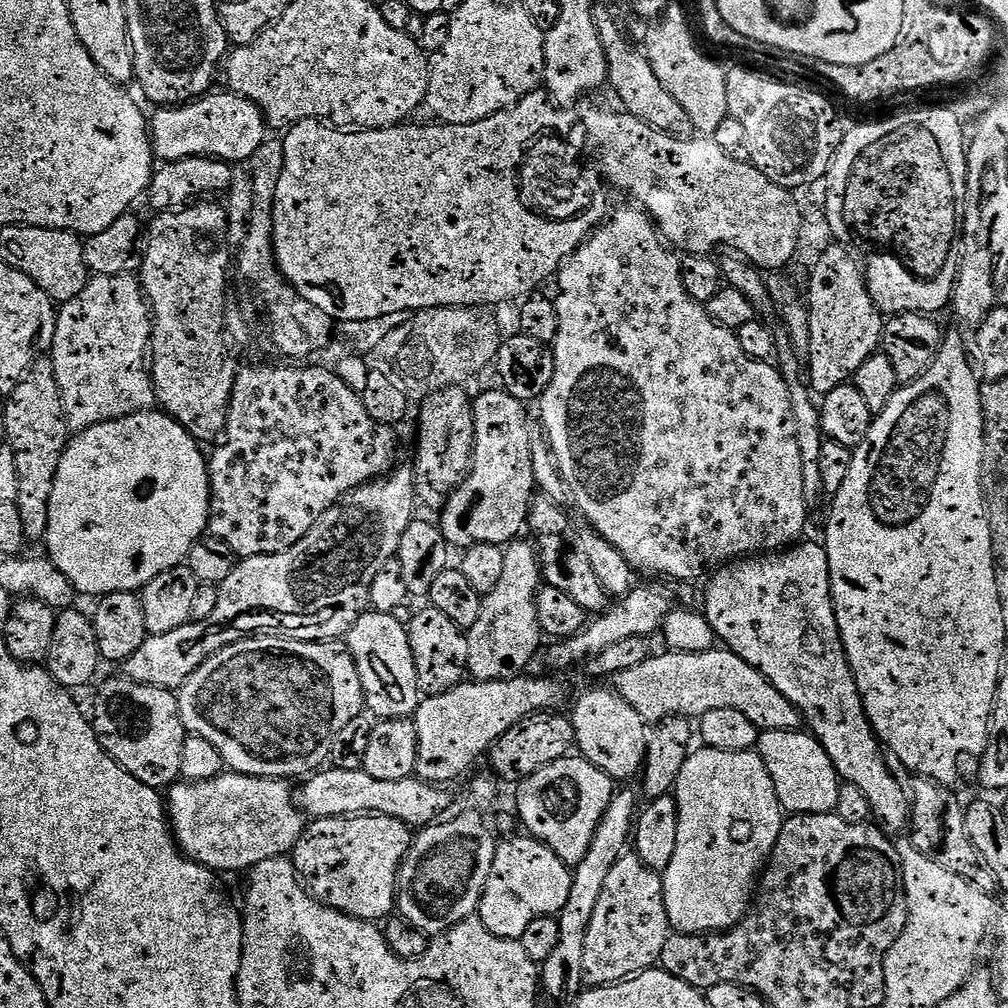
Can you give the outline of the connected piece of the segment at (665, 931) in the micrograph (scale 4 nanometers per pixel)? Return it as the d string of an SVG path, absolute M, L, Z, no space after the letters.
M625 854L614 862L614 870L602 886L598 906L594 906L594 918L590 918L590 930L586 930L586 954L582 954L584 984L588 988L603 988L605 984L619 984L620 981L646 972L659 965L662 946L666 946L670 935L666 902L664 901L664 877L646 866L634 854Z

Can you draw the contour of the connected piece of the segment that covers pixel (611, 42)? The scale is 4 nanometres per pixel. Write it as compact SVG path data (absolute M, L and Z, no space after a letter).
M593 7L594 26L598 30L598 42L602 42L602 50L606 54L606 66L608 67L607 83L612 84L616 96L621 100L623 111L628 112L634 118L646 122L659 132L665 132L671 136L688 138L696 132L693 122L686 110L678 104L678 100L666 90L654 74L654 69L647 60L645 53L632 45L630 37L624 33L622 25L616 21L616 16L608 8Z

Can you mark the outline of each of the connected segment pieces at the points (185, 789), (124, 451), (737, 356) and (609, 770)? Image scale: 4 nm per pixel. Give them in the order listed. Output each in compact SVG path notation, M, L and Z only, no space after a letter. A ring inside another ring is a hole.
M225 771L212 780L177 782L167 789L172 835L190 860L217 874L247 873L270 858L287 857L302 838L306 816L288 780Z
M163 410L135 412L117 420L102 422L98 426L90 426L86 430L75 433L69 439L64 447L62 458L58 462L58 474L54 474L54 490L50 490L50 522L46 537L46 545L48 544L46 556L54 566L58 566L58 570L62 570L62 574L66 574L66 578L70 578L70 582L76 587L81 597L99 598L119 592L139 593L150 582L154 582L158 574L166 574L166 570L179 568L187 561L191 548L208 532L212 487L208 473L209 457L206 452L204 456L203 451L205 452L205 449L200 441L194 439L173 416L169 416Z
M639 206L631 207L618 209L609 220L607 217L575 254L561 264L555 277L558 334L555 344L551 345L554 382L550 382L538 401L540 420L544 423L542 432L558 462L567 495L570 500L572 496L577 510L588 519L587 527L606 538L606 542L610 542L610 546L619 550L641 573L653 572L656 576L669 576L672 580L696 580L699 576L707 577L733 560L749 554L783 550L803 537L800 535L804 532L810 508L804 498L802 454L798 450L790 390L780 377L779 367L766 360L750 358L750 354L746 354L739 345L737 333L714 322L707 307L694 302L694 298L686 294L686 286L682 286L681 257L660 235L660 229L652 223L651 216Z
M611 687L596 688L576 700L570 711L570 719L576 735L576 748L579 755L589 760L598 770L602 770L613 782L632 782L641 775L646 750L648 749L649 725ZM624 780L624 781L620 781Z

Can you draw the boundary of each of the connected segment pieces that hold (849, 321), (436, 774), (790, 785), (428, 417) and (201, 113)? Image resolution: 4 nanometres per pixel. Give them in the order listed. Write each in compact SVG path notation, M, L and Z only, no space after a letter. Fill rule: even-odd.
M842 244L830 246L816 260L806 284L810 318L810 350L806 357L806 380L811 391L823 398L827 392L849 383L866 358L877 355L885 317L871 300L865 269Z
M528 674L515 676L512 680L481 680L465 682L446 690L446 694L424 696L416 707L414 723L418 730L418 762L415 775L427 778L433 784L448 786L451 780L459 778L463 772L472 768L476 759L483 757L506 730L518 726L526 717L536 712L550 712L561 707L564 700L564 688L556 680L543 680L540 676L528 677Z
M804 730L761 731L760 740L756 743L755 751L760 753L762 762L774 782L774 790L778 794L778 802L785 813L797 816L826 814L827 812L835 813L842 781L840 775L836 772L834 762L830 762L826 750L816 741L815 736Z
M463 387L443 388L428 396L419 405L420 433L416 436L416 495L433 510L443 508L451 494L464 481L472 466L472 447L474 446L474 414L472 400L464 393ZM428 440L464 440L461 444L444 444L435 448Z
M231 90L223 91L213 91L211 94L201 96L199 100L190 100L187 104L164 106L153 111L156 112L151 113L150 116L153 157L160 162L186 159L189 156L212 157L215 160L227 162L239 162L250 158L250 154L254 154L254 150L258 150L258 146L264 144L270 129L264 122L260 107L253 100L242 98Z

